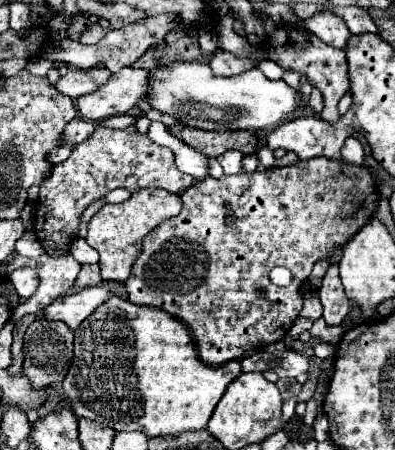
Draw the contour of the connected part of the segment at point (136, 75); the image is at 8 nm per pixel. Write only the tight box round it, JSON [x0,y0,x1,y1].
[77,68,151,122]

